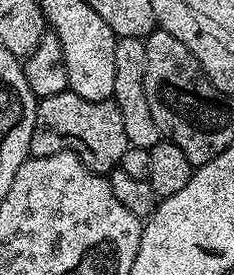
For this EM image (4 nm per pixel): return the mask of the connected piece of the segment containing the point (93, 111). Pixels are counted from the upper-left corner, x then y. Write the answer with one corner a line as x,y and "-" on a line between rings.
69,89
47,99
38,99
38,112
30,142
31,156
71,151
80,157
80,161
84,161
84,165
88,165
88,169
109,173
121,164
129,147
128,133
124,133
120,109
113,101
88,101

